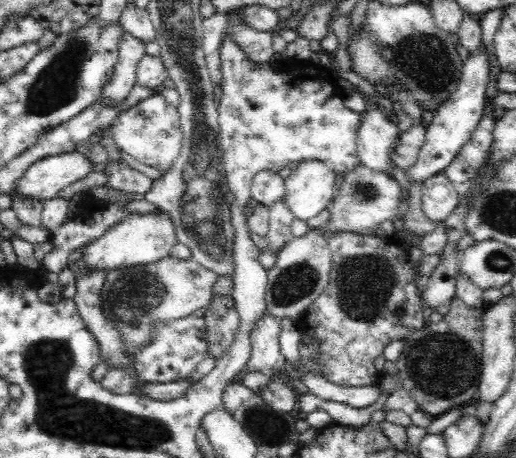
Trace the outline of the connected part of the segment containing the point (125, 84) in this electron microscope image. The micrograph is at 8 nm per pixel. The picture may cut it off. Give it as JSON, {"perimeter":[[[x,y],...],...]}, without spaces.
{"perimeter":[[[122,30],[118,60],[114,64],[111,79],[106,83],[101,96],[106,105],[113,106],[127,98],[135,85],[138,61],[144,56],[146,56],[145,44],[127,30]]]}

